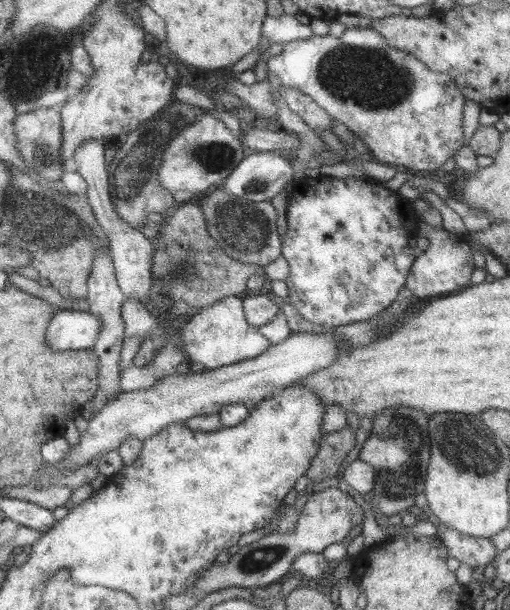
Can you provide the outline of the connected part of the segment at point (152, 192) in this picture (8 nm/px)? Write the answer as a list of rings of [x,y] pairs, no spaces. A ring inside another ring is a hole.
[[[174,99],[170,105],[156,112],[147,121],[138,124],[132,132],[121,138],[118,150],[115,151],[111,164],[107,167],[107,178],[112,206],[128,226],[140,230],[150,212],[170,212],[176,206],[172,194],[160,186],[156,170],[168,141],[172,140],[184,125],[198,119],[200,113],[204,111],[204,108]]]

